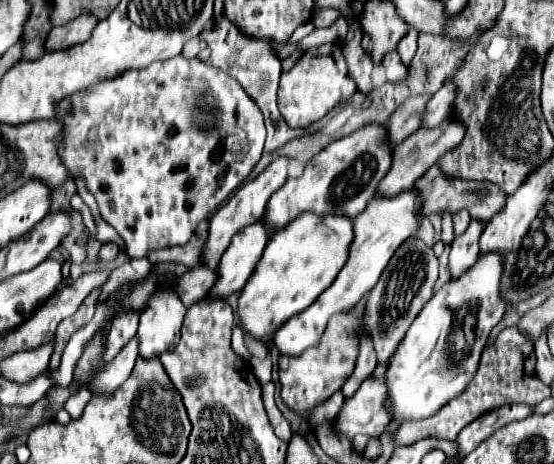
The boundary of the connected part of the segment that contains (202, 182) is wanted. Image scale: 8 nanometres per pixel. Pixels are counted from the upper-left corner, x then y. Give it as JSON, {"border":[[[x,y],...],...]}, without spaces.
{"border":[[[175,56],[165,62],[155,62],[153,66],[147,66],[145,70],[129,70],[117,78],[97,82],[97,84],[89,86],[87,90],[81,90],[81,92],[73,94],[71,98],[67,98],[61,104],[61,110],[63,112],[71,110],[69,114],[59,118],[59,122],[63,126],[63,134],[65,134],[65,142],[61,146],[61,158],[73,178],[77,174],[83,174],[83,178],[87,180],[87,188],[97,198],[103,220],[109,222],[119,232],[119,236],[125,240],[125,246],[129,248],[131,258],[147,256],[149,250],[189,242],[197,224],[201,220],[209,218],[217,210],[217,206],[223,204],[241,186],[241,182],[251,174],[251,170],[255,168],[255,164],[259,162],[259,158],[263,154],[263,144],[265,144],[265,120],[263,120],[263,114],[261,114],[259,106],[255,104],[255,100],[249,98],[249,94],[245,94],[245,90],[241,88],[241,84],[235,78],[231,78],[223,70],[209,66],[197,58],[185,60],[183,56]]]}

